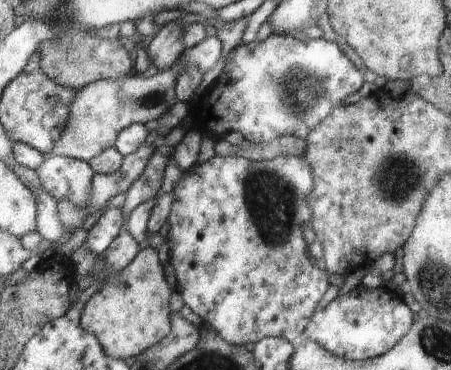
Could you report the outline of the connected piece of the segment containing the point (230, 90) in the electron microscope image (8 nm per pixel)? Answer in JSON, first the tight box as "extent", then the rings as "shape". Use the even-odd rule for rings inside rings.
{"extent":[189,32,364,143],"shape":[[[273,32],[265,40],[242,44],[232,50],[222,73],[207,87],[199,103],[192,106],[189,120],[202,136],[211,132],[219,138],[225,132],[235,132],[256,143],[281,136],[299,136],[305,140],[309,130],[321,125],[349,94],[355,94],[364,83],[362,72],[339,49],[336,41],[321,36],[302,42],[290,34]]]}

